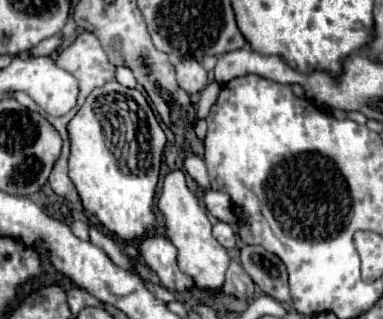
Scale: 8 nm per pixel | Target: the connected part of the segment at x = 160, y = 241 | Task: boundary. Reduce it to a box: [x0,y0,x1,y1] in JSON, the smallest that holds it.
[139,236,193,294]

